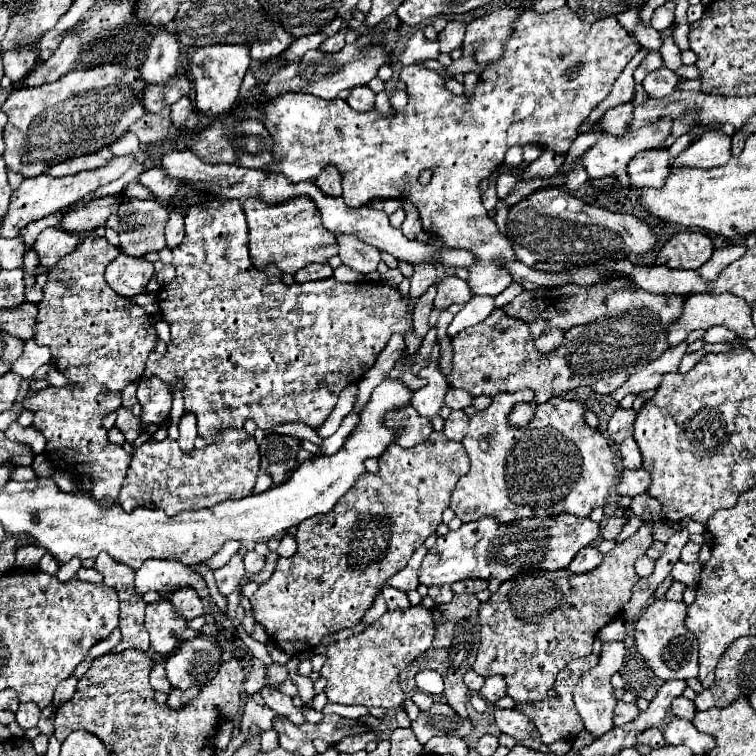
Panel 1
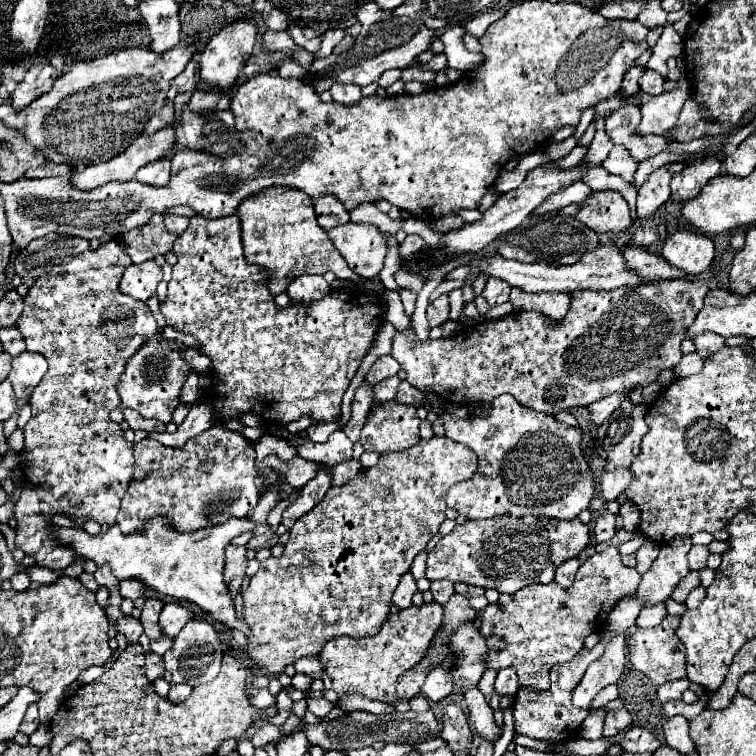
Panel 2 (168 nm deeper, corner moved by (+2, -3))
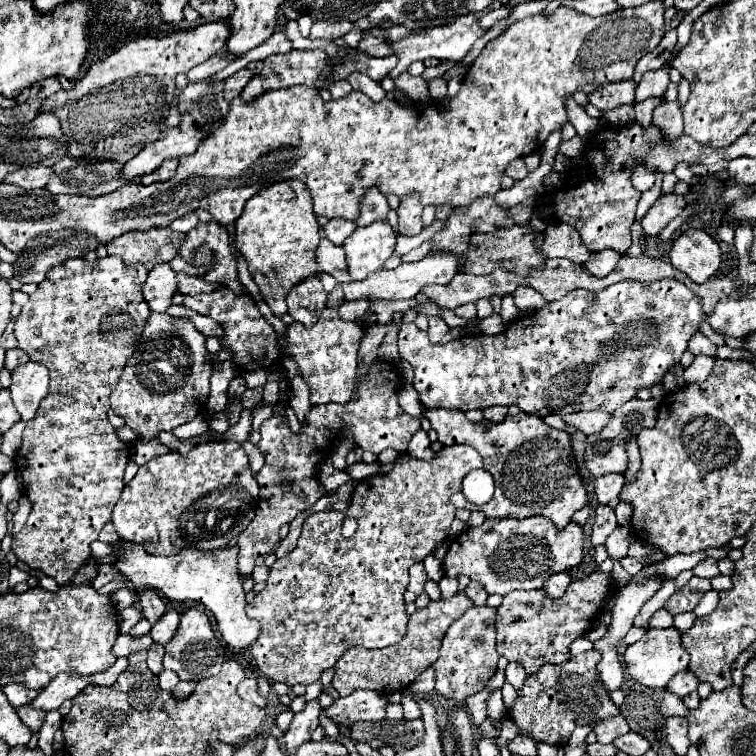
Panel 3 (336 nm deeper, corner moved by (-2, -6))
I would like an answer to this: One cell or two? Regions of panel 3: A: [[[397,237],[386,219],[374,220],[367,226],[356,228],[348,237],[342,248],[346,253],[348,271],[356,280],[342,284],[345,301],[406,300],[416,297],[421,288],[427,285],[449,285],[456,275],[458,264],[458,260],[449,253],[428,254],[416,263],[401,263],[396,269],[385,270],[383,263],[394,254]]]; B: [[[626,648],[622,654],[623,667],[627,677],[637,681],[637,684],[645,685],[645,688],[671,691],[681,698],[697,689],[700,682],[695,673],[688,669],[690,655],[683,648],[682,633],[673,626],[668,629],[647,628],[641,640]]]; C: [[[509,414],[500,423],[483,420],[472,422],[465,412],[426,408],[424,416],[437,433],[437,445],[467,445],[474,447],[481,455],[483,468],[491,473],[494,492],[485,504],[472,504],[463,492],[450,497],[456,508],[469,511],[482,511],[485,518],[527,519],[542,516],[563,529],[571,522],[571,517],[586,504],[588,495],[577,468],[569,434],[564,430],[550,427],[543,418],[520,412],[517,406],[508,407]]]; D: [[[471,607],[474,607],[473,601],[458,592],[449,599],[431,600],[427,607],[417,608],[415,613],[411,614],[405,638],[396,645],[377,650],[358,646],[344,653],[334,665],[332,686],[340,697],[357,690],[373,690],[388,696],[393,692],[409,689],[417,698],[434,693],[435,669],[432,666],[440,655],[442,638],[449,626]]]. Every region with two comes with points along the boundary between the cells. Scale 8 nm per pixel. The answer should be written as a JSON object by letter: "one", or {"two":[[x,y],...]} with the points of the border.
{"A":{"two":[[382,269],[370,272],[360,280],[355,280]]},"B":{"two":[[687,669],[684,668],[677,672],[666,684],[666,689]]},"C":"one","D":{"two":[[431,666],[427,667],[406,688]]}}

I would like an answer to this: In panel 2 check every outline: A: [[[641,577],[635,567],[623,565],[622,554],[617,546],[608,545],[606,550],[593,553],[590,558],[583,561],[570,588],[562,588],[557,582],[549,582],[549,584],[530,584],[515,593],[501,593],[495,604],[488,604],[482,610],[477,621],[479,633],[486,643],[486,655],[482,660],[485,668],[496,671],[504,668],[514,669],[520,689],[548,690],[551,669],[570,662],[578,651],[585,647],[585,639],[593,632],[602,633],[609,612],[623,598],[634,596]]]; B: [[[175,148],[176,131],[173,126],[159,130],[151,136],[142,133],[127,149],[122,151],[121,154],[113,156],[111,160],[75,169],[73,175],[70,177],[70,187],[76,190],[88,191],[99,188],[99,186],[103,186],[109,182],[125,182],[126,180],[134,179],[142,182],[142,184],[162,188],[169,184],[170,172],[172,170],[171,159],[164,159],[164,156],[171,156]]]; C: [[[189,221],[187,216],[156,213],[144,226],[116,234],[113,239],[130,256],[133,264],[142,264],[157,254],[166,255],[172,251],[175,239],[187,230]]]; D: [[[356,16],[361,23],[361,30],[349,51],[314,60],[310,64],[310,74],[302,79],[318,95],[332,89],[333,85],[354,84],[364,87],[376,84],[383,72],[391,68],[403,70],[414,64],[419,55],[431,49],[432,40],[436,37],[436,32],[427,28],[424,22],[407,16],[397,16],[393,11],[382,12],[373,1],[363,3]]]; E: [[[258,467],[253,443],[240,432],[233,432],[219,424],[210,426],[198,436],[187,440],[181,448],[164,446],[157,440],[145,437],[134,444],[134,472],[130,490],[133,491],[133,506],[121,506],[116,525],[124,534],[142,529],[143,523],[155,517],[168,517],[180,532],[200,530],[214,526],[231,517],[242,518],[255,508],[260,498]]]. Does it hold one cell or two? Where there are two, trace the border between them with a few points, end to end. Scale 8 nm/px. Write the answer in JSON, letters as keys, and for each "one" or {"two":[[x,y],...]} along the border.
{"A":"one","B":{"two":[[163,159],[156,159],[143,165],[134,174],[134,178]]},"C":{"two":[[164,215],[163,225],[171,233],[178,236]]},"D":"one","E":"one"}

